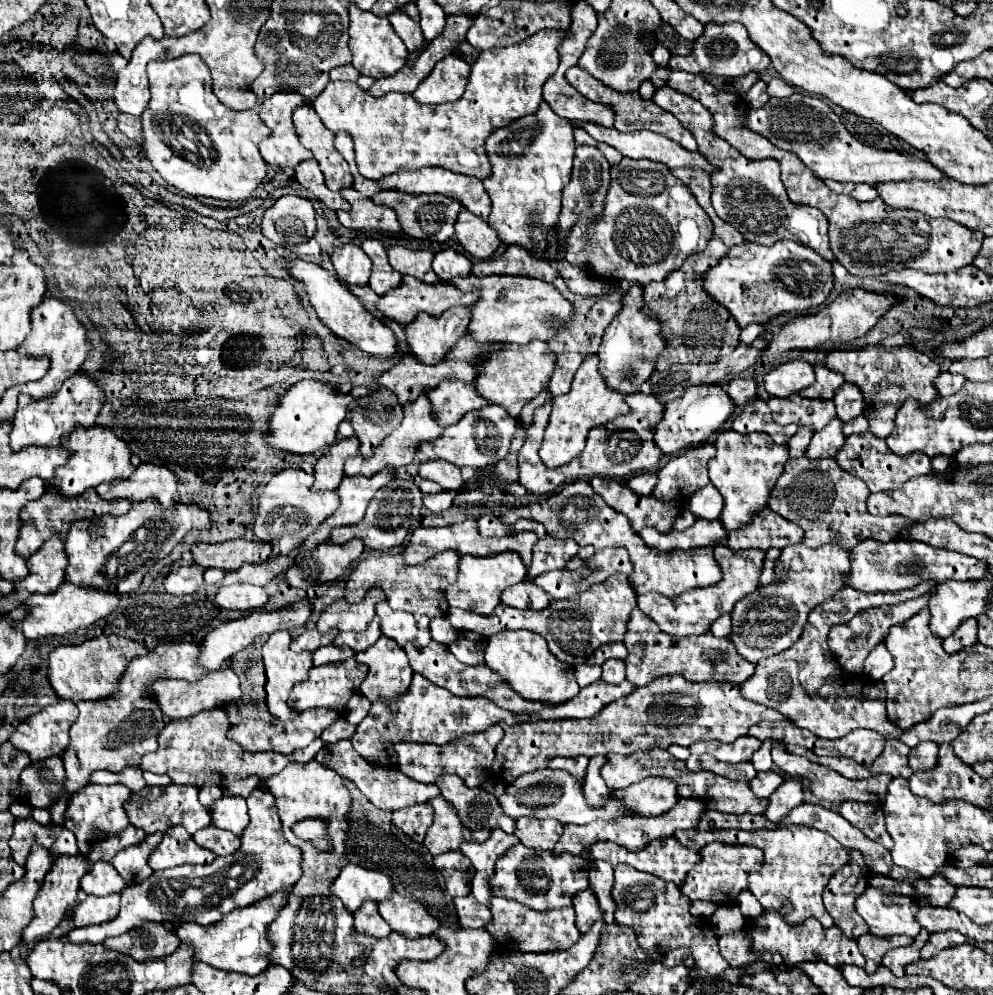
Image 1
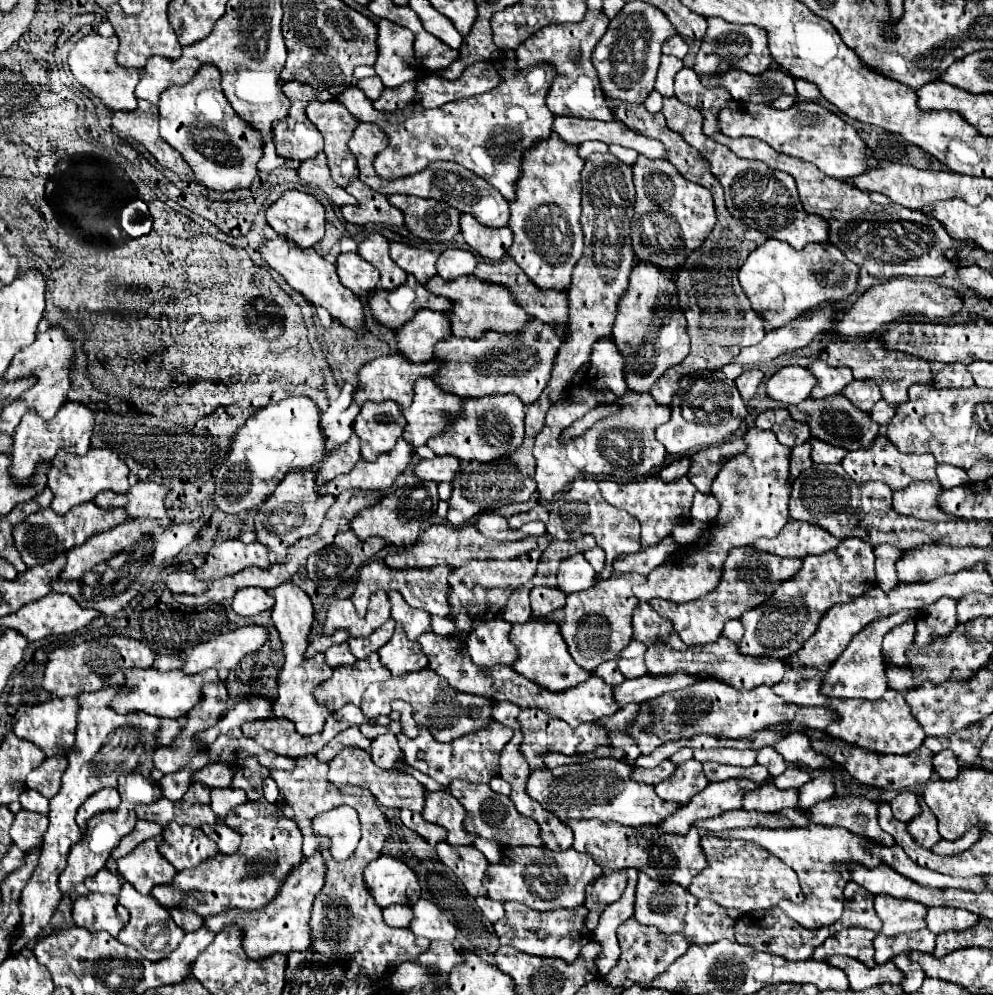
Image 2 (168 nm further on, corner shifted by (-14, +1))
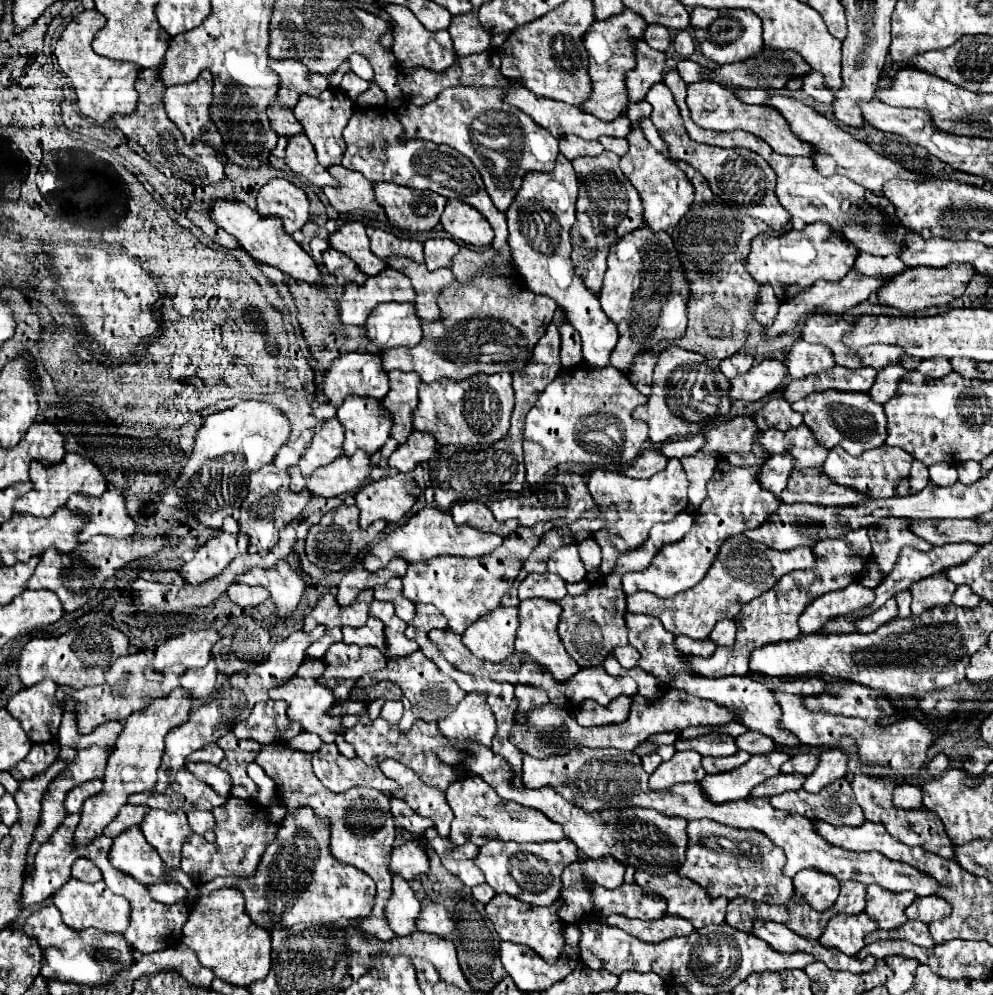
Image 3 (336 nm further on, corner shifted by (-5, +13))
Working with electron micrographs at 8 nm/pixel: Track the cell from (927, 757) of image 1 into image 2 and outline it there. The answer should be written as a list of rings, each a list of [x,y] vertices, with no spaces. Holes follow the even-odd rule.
[[[941,751],[933,757],[933,767],[935,767],[935,773],[941,777],[941,779],[955,779],[957,773],[959,773],[959,763],[957,763],[957,757],[951,753],[951,751]]]

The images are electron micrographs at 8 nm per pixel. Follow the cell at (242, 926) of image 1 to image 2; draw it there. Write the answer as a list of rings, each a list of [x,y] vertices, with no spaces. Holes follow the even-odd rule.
[[[317,849],[317,853],[313,857],[303,859],[285,877],[285,881],[283,881],[277,897],[271,901],[271,905],[265,905],[263,909],[255,909],[255,911],[225,909],[223,913],[207,917],[205,923],[207,923],[207,927],[213,933],[217,933],[223,925],[237,923],[245,931],[245,935],[243,935],[243,947],[245,947],[245,953],[251,959],[263,959],[263,957],[269,957],[273,953],[285,953],[287,955],[289,951],[303,951],[313,941],[311,927],[309,927],[311,907],[313,907],[315,895],[325,885],[325,871],[327,871],[327,865],[325,865],[319,849]]]

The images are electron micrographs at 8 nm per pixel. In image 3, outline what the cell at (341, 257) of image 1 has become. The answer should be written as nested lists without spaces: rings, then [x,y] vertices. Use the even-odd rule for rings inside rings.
[[[336,249],[324,251],[322,263],[324,263],[326,271],[334,277],[344,277],[346,281],[352,281],[352,283],[358,283],[358,285],[362,285],[362,281],[368,279],[362,273],[362,269],[358,269],[358,265],[354,265],[354,261],[350,261],[344,253],[338,253]]]

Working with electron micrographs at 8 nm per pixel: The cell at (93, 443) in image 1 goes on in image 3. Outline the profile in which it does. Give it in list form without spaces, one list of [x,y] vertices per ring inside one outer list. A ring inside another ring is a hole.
[[[66,453],[58,465],[38,465],[38,461],[32,461],[30,479],[34,483],[34,489],[16,501],[14,511],[16,513],[30,513],[36,517],[40,517],[40,515],[50,517],[58,507],[66,505],[66,501],[72,493],[84,493],[84,495],[96,495],[98,497],[108,489],[106,477],[100,471],[100,467],[94,465],[92,461],[86,461],[78,453]]]

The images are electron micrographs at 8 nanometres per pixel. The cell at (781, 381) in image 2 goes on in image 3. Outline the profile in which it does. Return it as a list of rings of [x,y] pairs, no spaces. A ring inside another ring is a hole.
[[[770,359],[752,367],[748,373],[738,375],[730,381],[730,397],[744,401],[758,401],[772,395],[788,379],[786,365],[782,361]]]

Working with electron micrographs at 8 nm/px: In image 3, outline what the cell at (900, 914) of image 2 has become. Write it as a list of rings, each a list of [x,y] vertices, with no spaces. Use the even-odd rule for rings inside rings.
[[[870,885],[866,895],[866,915],[874,917],[880,929],[898,929],[908,921],[904,911],[914,899],[914,893],[890,893],[880,885]]]

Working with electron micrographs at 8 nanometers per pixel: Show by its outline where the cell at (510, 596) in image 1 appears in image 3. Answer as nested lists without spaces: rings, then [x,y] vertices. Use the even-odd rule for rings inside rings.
[[[530,573],[518,587],[518,597],[520,599],[530,599],[530,597],[540,597],[548,601],[560,601],[566,597],[566,583],[562,577],[554,573]]]

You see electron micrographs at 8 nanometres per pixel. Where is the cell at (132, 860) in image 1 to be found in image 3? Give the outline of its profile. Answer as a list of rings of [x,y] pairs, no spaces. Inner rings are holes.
[[[140,827],[126,829],[112,843],[108,853],[110,863],[122,871],[130,873],[138,883],[150,887],[160,881],[178,881],[184,889],[192,889],[192,881],[180,869],[166,869],[166,863],[158,855],[158,851],[144,839]]]

